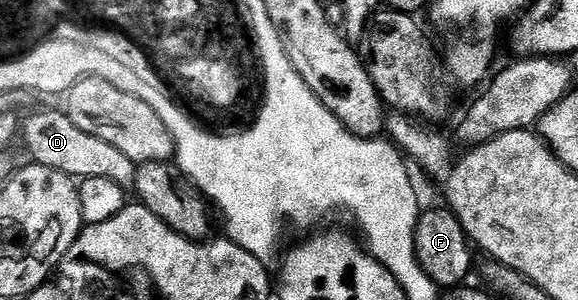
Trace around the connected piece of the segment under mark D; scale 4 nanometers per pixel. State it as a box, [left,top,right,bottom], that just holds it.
[26,112,136,187]

